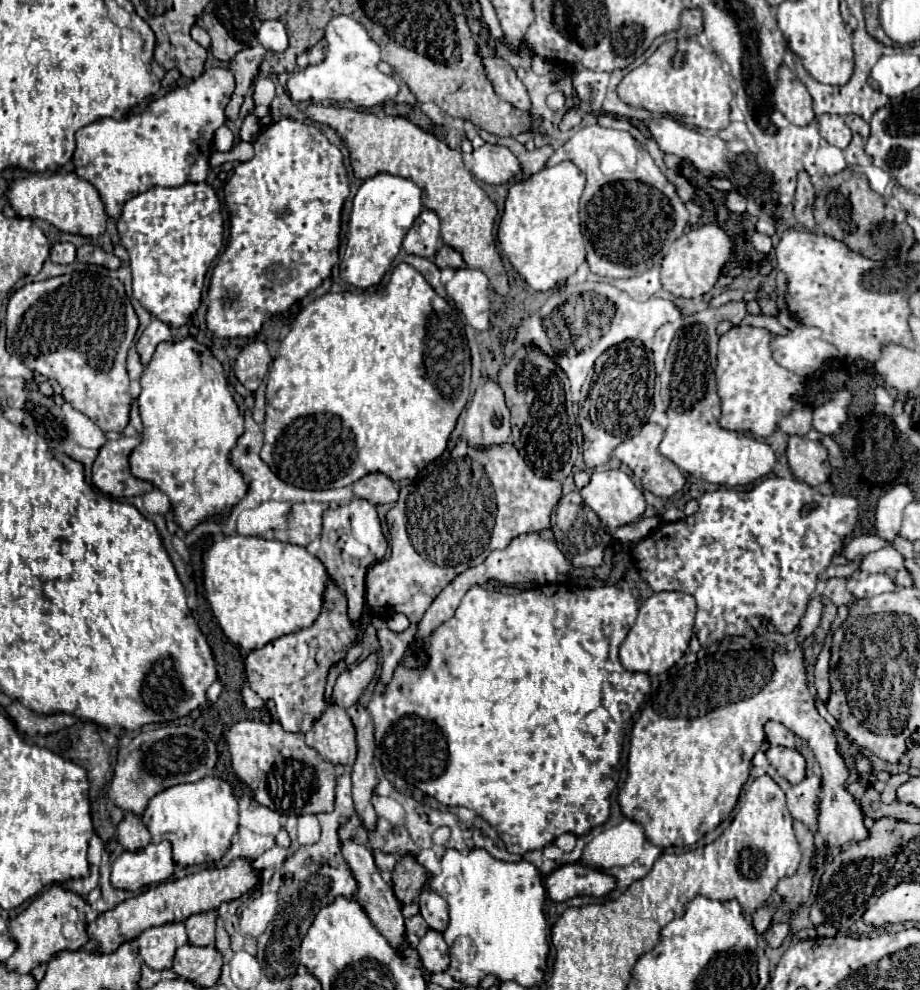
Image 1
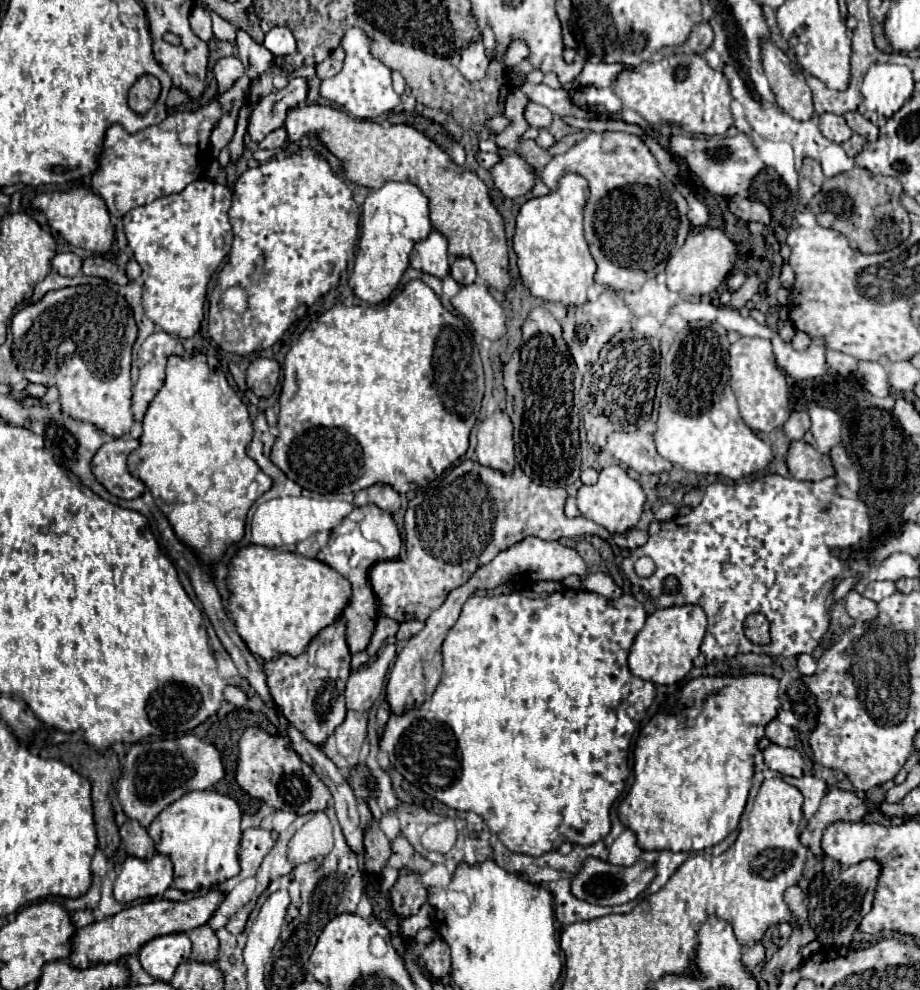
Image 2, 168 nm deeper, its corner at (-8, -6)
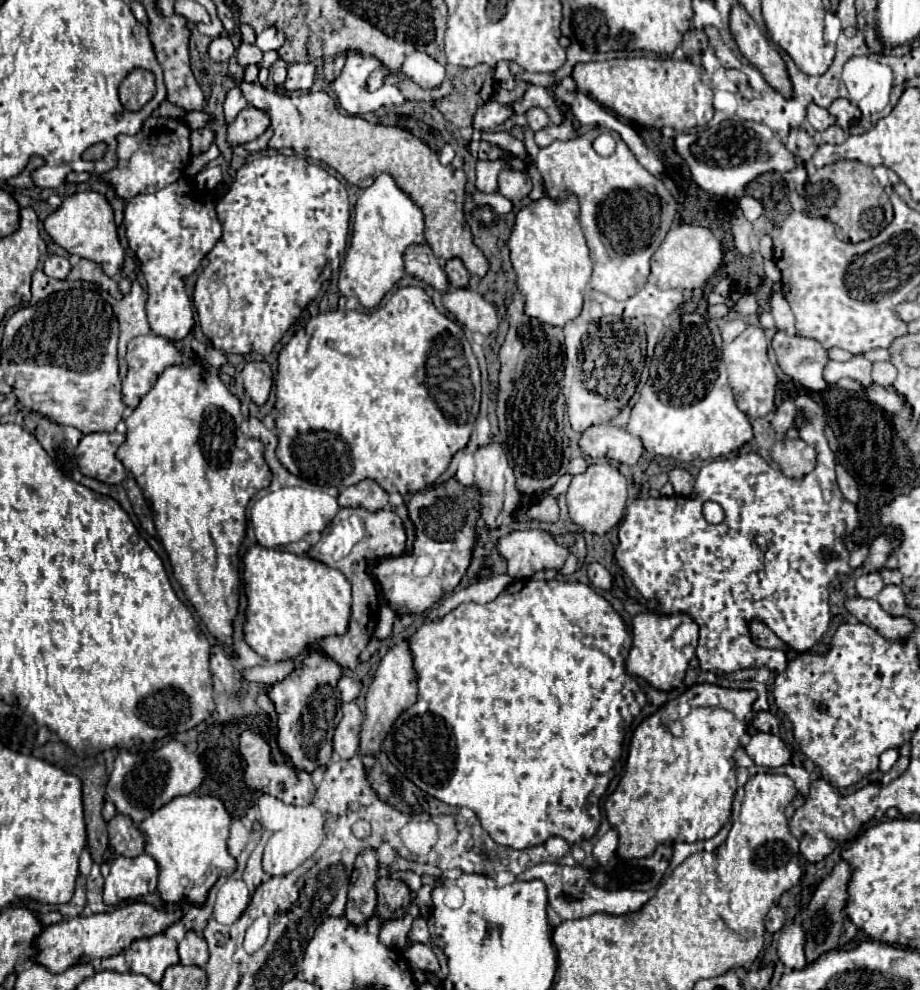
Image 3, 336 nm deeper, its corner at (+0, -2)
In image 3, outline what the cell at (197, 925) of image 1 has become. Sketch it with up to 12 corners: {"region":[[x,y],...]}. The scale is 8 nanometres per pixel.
{"region":[[187,932],[179,942],[183,966],[203,968],[209,960],[205,938]]}

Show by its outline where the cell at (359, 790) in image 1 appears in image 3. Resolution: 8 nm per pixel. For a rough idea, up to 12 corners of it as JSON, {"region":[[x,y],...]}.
{"region":[[357,856],[345,918],[365,924],[375,914],[377,856]]}

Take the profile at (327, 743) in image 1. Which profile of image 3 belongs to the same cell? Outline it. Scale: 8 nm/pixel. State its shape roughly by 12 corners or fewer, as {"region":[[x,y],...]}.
{"region":[[355,702],[341,704],[333,750],[347,760],[359,750],[363,714]]}

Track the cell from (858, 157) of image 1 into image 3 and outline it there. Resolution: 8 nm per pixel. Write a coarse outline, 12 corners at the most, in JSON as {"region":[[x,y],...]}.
{"region":[[835,124],[821,132],[827,144],[841,144],[847,140],[845,132]]}

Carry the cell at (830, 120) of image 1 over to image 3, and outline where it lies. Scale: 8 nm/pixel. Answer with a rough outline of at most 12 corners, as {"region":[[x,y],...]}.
{"region":[[807,106],[807,120],[817,132],[835,124],[825,108]]}

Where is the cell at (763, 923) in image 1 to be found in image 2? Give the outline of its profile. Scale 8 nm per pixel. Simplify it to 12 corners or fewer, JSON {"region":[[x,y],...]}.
{"region":[[763,942],[743,946],[743,964],[747,970],[765,960]]}

